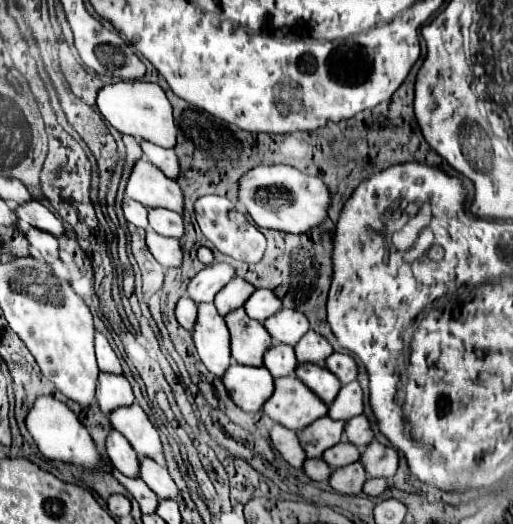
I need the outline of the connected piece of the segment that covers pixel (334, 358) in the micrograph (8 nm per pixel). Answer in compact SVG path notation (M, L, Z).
M332 353L326 359L326 367L340 379L340 383L352 383L358 377L356 361L346 353Z

